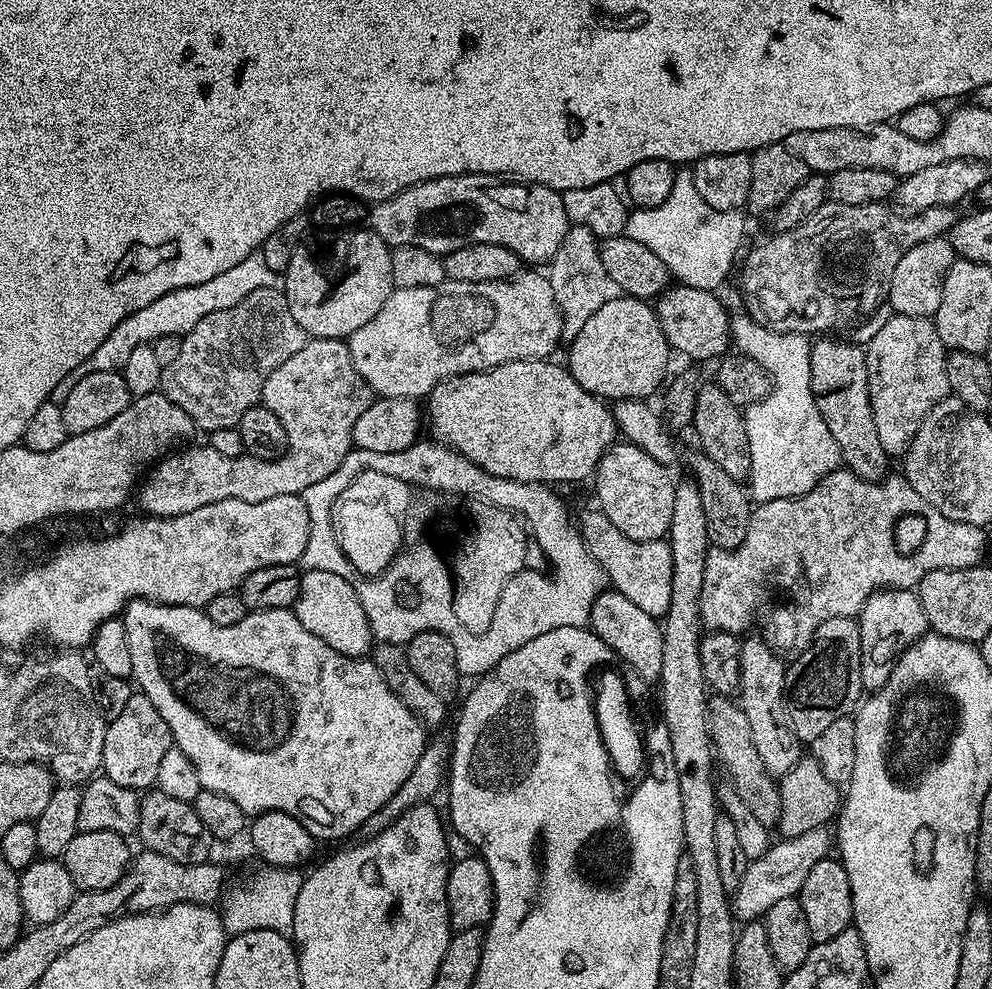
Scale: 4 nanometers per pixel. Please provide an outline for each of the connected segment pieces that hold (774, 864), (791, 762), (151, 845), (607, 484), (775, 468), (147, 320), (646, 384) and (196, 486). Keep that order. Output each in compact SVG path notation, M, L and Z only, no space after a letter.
M827 827L808 830L791 838L777 839L766 854L749 863L746 874L742 874L742 882L738 882L736 891L731 893L730 903L735 919L740 922L759 921L781 898L799 897L802 882L818 862L829 859L834 848L834 836Z
M752 635L740 645L741 682L738 703L746 718L750 718L750 734L754 738L754 747L758 749L758 758L762 758L762 766L768 775L779 778L801 760L802 742L794 734L788 717L788 701L784 699L785 661L780 661L783 659L776 649L771 648L763 638Z
M148 790L140 797L140 826L138 837L143 847L166 858L181 860L183 864L207 864L214 847L210 830L202 826L195 807L189 801L170 798L170 794L159 790Z
M629 442L613 443L604 452L594 473L599 511L604 512L606 518L610 518L610 522L626 534L626 538L634 538L638 542L665 539L674 514L674 490L677 485L668 471L646 450Z
M747 314L739 315L733 315L730 320L735 347L737 344L740 347L737 349L743 355L754 358L754 362L766 369L772 380L772 389L768 391L768 396L743 409L746 438L750 438L751 499L756 504L765 504L778 498L801 496L809 492L814 485L820 484L826 474L835 472L842 464L838 442L834 442L834 434L830 434L826 422L822 422L822 414L818 414L818 406L814 402L810 378L810 350L813 341L803 332L774 332L771 328L755 324Z
M259 251L238 262L234 270L226 270L226 274L218 274L218 278L210 278L210 282L175 288L170 294L162 294L162 298L150 302L150 306L142 306L142 310L134 310L134 314L122 318L122 322L118 322L118 326L110 330L110 338L106 338L106 342L102 342L102 346L98 346L98 350L94 350L94 354L90 354L90 358L82 362L82 366L74 369L61 384L54 386L50 397L51 403L63 406L70 390L74 390L74 386L78 386L78 382L82 382L86 374L120 372L130 359L130 354L138 350L138 346L151 344L152 341L167 336L183 338L187 332L194 330L194 326L198 326L202 318L206 318L206 314L214 314L214 310L226 310L230 306L238 306L238 302L242 302L246 294L254 294L254 290L280 288L281 284L281 273L270 270L270 266L266 266L263 251Z
M613 295L583 324L567 348L566 367L574 382L605 402L647 401L648 396L656 391L659 393L665 383L670 349L656 317L656 309L649 301Z
M309 339L308 343L302 346L302 350L298 350L298 354L294 354L291 358L286 358L286 362L282 362L282 366L278 366L278 370L274 370L274 374L270 374L266 378L262 403L264 407L269 408L271 412L278 417L278 422L282 422L282 426L286 429L288 449L282 458L278 458L277 460L259 460L247 454L239 454L240 456L223 456L216 448L189 447L187 450L180 450L175 454L165 456L163 460L159 461L159 463L143 477L142 483L138 488L138 500L140 496L140 504L145 508L145 513L147 513L148 516L177 516L178 514L190 514L190 510L198 510L198 506L210 506L210 502L222 502L230 498L238 498L242 502L266 502L266 498L282 498L282 494L294 494L295 496L299 496L304 493L306 486L314 486L314 482L322 482L322 478L326 478L326 474L334 474L334 470L338 470L338 466L342 466L346 454L353 451L354 448L352 442L354 424L358 418L361 417L362 412L366 410L367 407L370 407L373 399L374 393L372 389L369 388L368 383L358 374L354 362L350 358L348 345L344 340Z

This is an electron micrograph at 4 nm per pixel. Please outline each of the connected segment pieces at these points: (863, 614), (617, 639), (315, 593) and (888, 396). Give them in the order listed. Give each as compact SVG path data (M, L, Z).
M881 588L864 603L858 617L860 626L860 678L869 693L877 692L890 678L896 659L915 640L929 631L926 610L911 588Z
M605 590L594 602L588 619L591 631L596 633L606 646L610 646L613 657L617 661L625 660L633 669L635 675L642 677L646 682L659 681L662 674L662 634L664 633L661 621L657 617L646 614L626 594L615 590Z
M310 570L300 578L300 593L294 605L298 622L314 638L322 638L326 646L338 650L343 656L367 657L374 647L374 637L366 610L362 610L356 584L347 580L342 574L330 574L330 570Z
M892 314L889 315L886 326L882 326L878 334L867 340L864 361L868 375L870 410L874 414L874 427L878 429L878 442L882 442L882 450L886 450L889 457L903 457L928 411L950 395L950 382L946 378L948 357L942 338L938 338L935 323L929 317Z

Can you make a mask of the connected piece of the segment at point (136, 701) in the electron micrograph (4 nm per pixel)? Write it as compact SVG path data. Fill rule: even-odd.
M133 691L130 702L118 714L118 718L107 721L104 729L104 741L102 742L102 772L110 778L110 782L118 782L123 788L135 788L148 790L155 785L158 778L158 765L162 763L162 757L166 750L174 747L170 726L162 714L146 698L143 692Z

